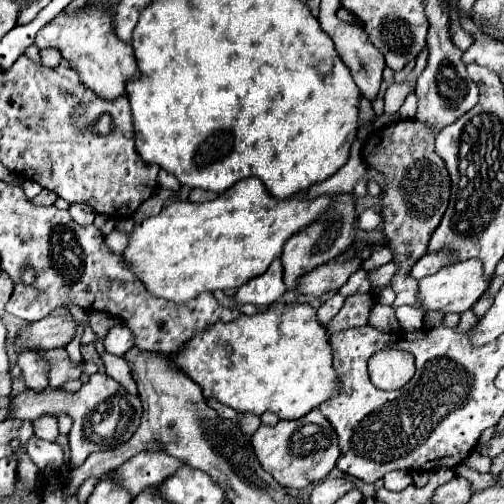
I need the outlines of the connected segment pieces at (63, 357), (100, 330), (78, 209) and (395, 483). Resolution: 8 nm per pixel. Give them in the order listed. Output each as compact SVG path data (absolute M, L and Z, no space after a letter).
M38 349L36 353L42 353L50 361L50 387L60 387L68 379L78 379L82 375L82 365L74 365L68 359L66 349L52 349L52 351L42 351Z
M98 311L90 313L90 327L92 327L92 331L94 331L94 335L96 335L98 341L102 341L108 335L108 331L112 327L120 325L120 323L122 323L120 317L112 317L108 313L98 313Z
M72 203L70 205L70 215L80 225L90 225L94 221L94 209L86 203Z
M395 470L383 477L384 487L391 491L401 491L413 483L410 471Z

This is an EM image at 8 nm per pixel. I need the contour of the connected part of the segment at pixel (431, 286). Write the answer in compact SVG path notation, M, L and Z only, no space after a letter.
M468 259L464 263L446 265L438 273L428 275L428 277L418 281L418 303L424 311L464 313L482 297L488 283L490 283L490 279L484 275L482 263L478 259Z

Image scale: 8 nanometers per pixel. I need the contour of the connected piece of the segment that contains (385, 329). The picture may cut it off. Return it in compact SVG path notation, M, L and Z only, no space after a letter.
M375 305L370 313L368 325L372 325L374 329L382 331L382 333L394 333L400 329L396 317L394 317L394 309L388 305Z

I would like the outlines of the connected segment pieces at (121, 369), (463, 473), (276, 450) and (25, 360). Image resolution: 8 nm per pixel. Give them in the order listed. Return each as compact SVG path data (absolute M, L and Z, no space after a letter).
M104 353L102 355L102 361L108 369L108 375L112 379L116 379L130 395L138 395L138 389L136 389L136 383L130 375L130 369L128 369L128 363L122 359L122 357L116 357L116 355L110 355L110 353Z
M462 463L462 465L458 465L458 467L454 469L454 473L456 473L456 475L460 475L460 477L464 477L464 479L470 483L472 493L476 493L478 489L486 489L486 487L490 487L490 485L494 485L494 483L496 483L488 473L478 473L478 471L474 471L474 469L466 467L464 463Z
M318 409L296 421L280 421L276 427L260 425L250 443L254 445L254 453L258 453L258 461L262 461L262 469L266 469L282 487L294 489L320 483L334 469L336 459L340 457L334 427L322 413L318 413Z
M20 353L18 355L18 367L22 369L26 389L38 391L38 389L48 387L48 379L46 379L48 363L44 359L40 359L36 353Z

